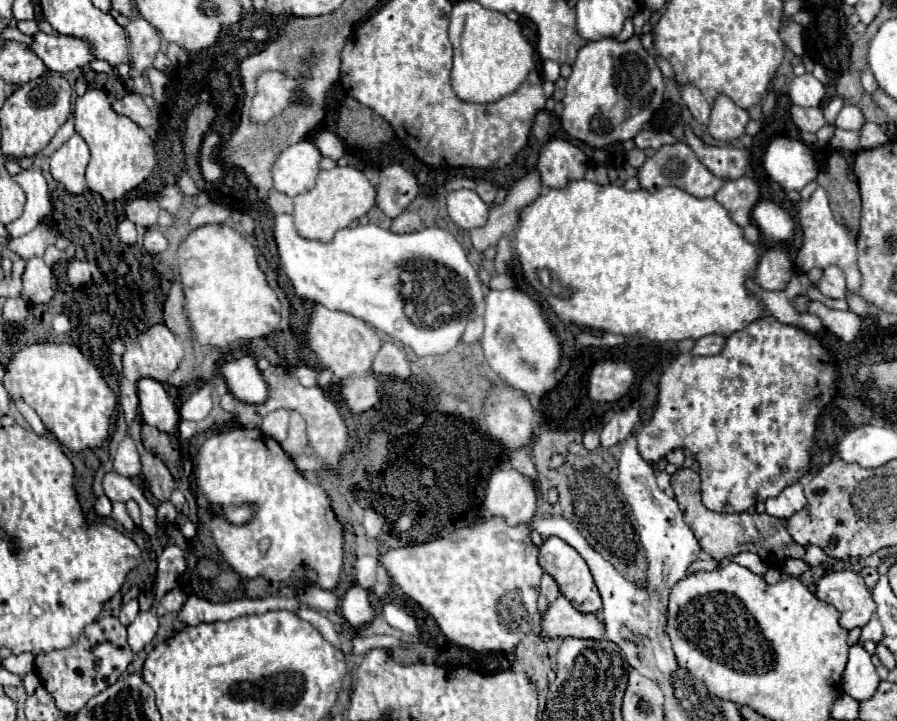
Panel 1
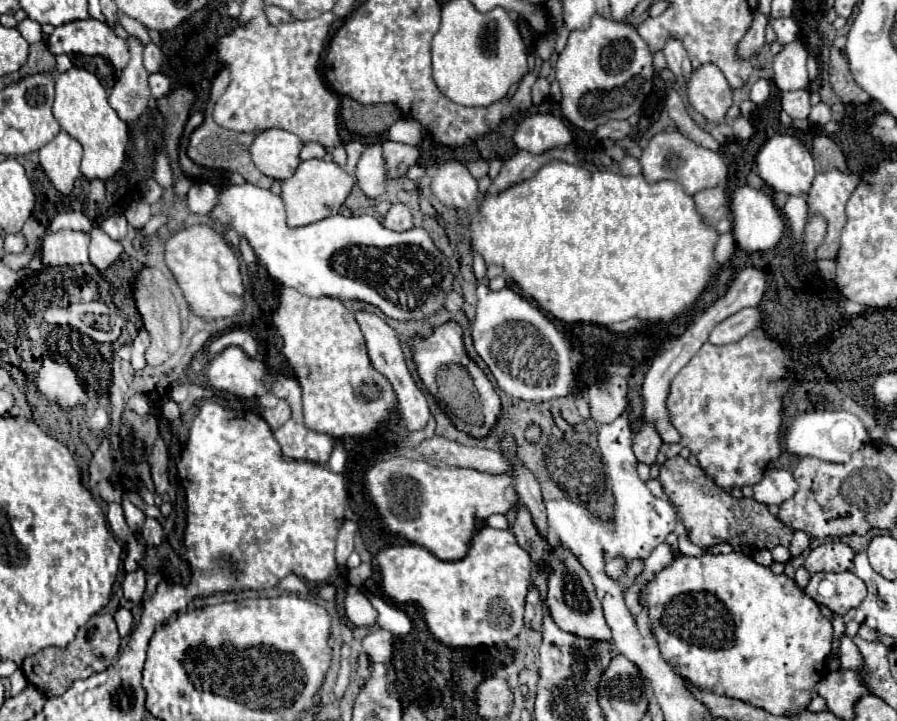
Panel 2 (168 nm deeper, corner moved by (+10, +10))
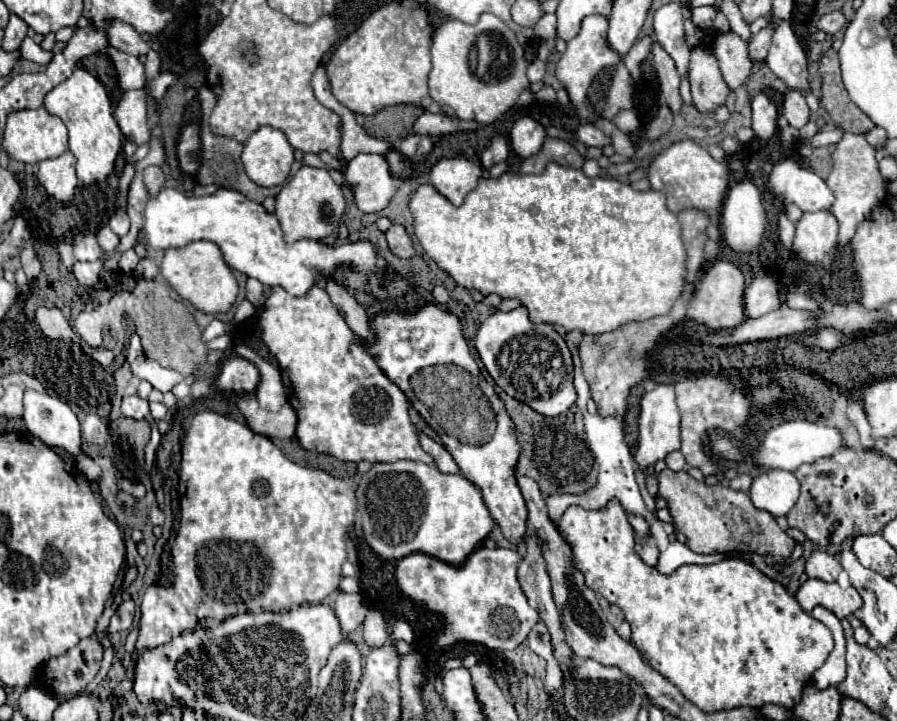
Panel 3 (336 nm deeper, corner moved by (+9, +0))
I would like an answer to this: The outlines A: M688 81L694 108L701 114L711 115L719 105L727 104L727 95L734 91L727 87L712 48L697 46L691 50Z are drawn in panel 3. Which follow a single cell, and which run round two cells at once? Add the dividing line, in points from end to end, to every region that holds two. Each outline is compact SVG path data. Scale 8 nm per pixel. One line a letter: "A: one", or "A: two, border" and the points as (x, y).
A: one

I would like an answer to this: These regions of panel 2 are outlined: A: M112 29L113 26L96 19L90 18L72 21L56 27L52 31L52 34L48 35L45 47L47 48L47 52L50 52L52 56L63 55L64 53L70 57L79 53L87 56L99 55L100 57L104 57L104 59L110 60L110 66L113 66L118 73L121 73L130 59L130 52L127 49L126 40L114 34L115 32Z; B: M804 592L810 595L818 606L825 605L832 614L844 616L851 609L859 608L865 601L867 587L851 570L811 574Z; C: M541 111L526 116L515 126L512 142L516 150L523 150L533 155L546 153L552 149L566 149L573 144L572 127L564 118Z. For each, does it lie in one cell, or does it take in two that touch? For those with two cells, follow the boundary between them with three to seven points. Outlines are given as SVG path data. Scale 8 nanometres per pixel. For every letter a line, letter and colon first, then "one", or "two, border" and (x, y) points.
A: one
B: one
C: one

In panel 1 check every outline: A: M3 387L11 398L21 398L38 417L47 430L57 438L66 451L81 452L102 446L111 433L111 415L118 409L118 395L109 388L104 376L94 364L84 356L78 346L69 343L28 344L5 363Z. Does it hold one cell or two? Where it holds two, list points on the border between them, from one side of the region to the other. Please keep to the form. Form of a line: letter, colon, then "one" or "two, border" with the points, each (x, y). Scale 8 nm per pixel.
A: one

